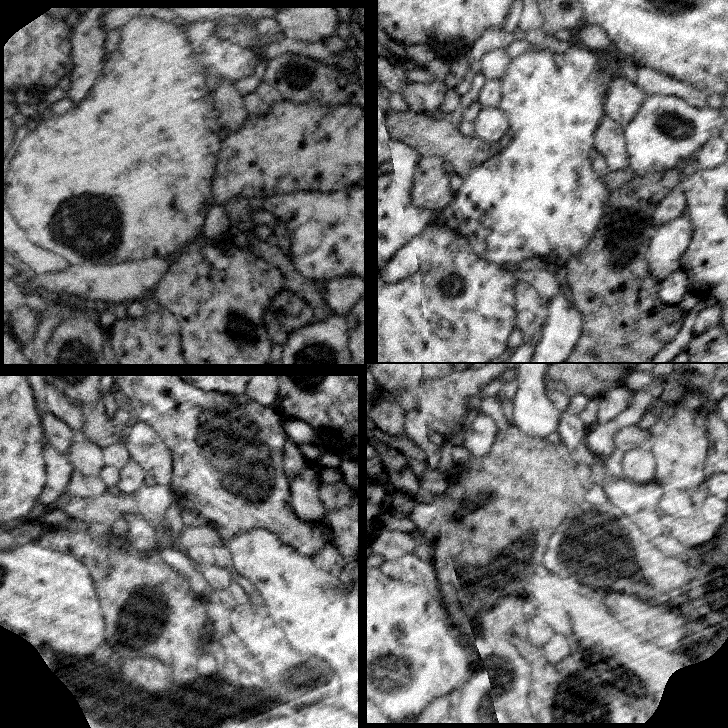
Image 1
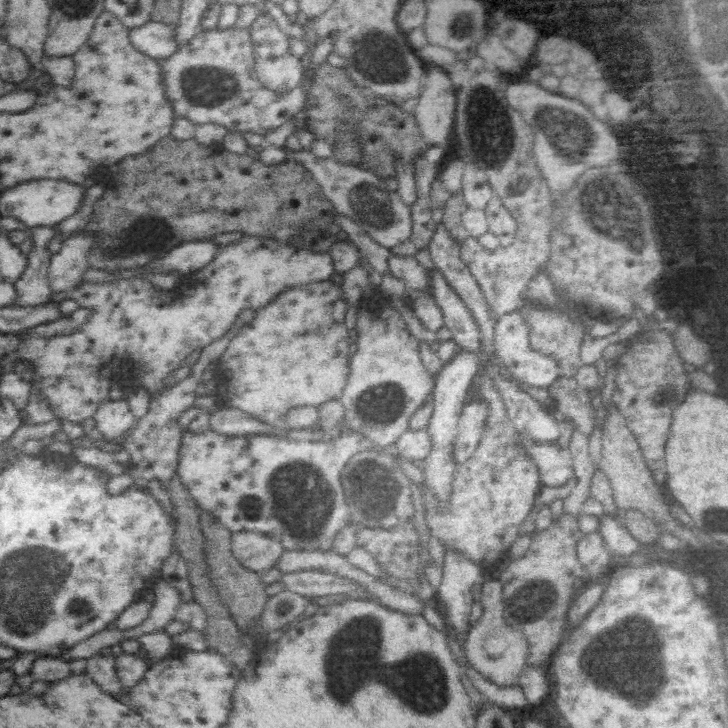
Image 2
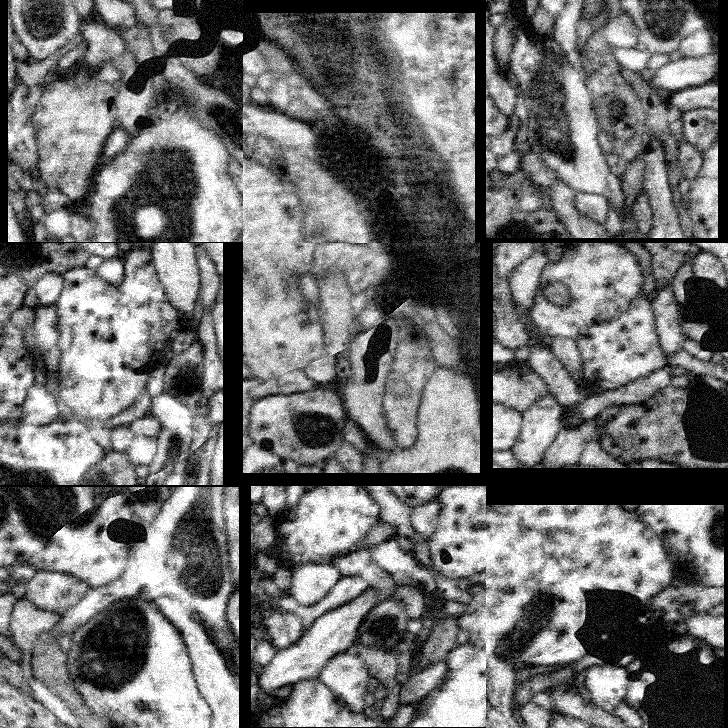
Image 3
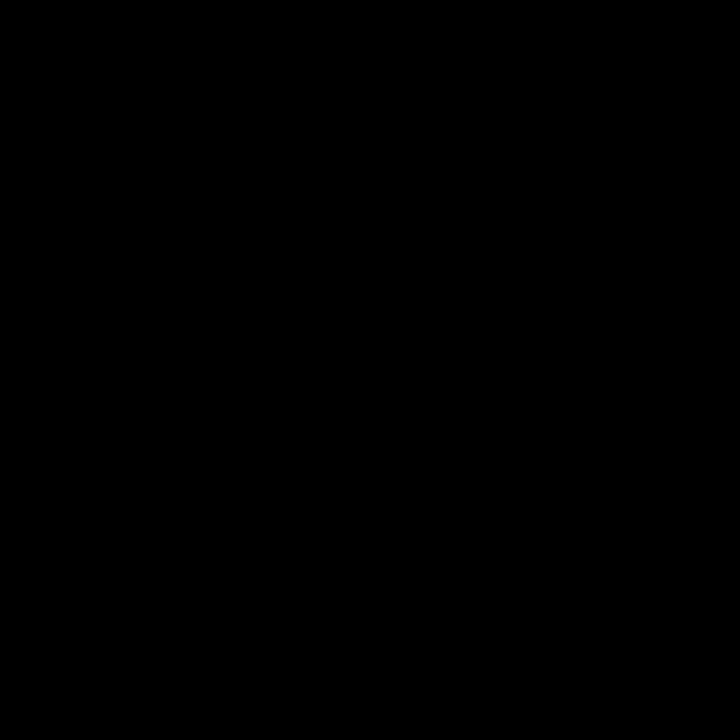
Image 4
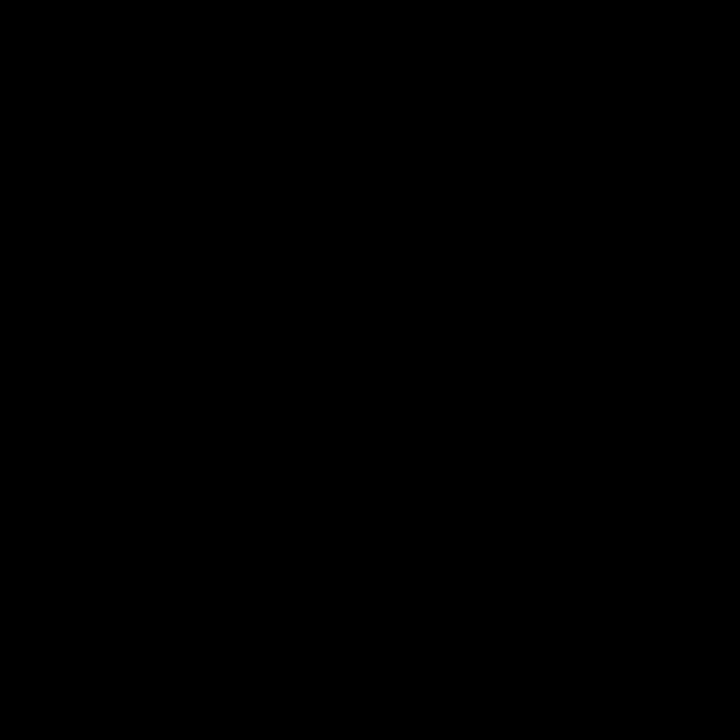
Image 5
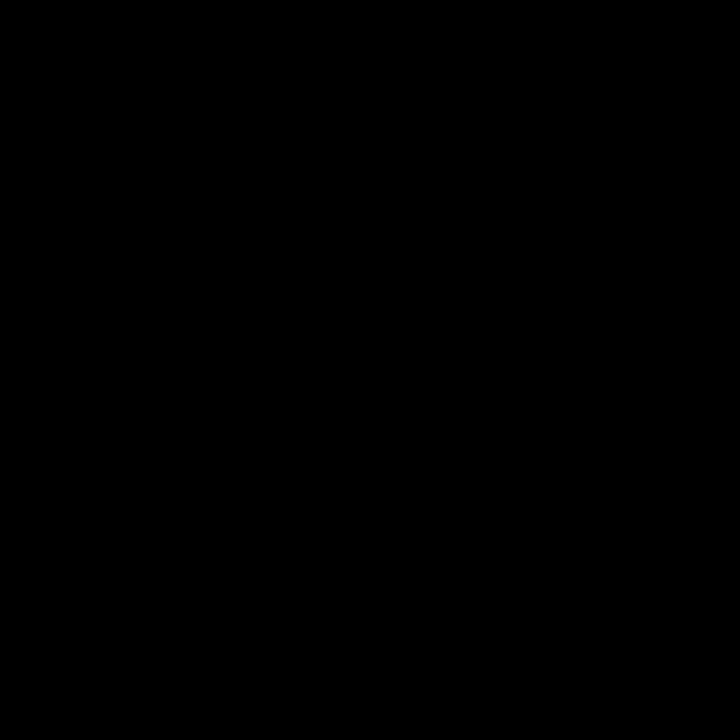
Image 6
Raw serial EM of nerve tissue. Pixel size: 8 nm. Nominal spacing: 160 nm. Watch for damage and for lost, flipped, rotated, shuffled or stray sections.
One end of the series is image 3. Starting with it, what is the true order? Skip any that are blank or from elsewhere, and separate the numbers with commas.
3, 2, 1

